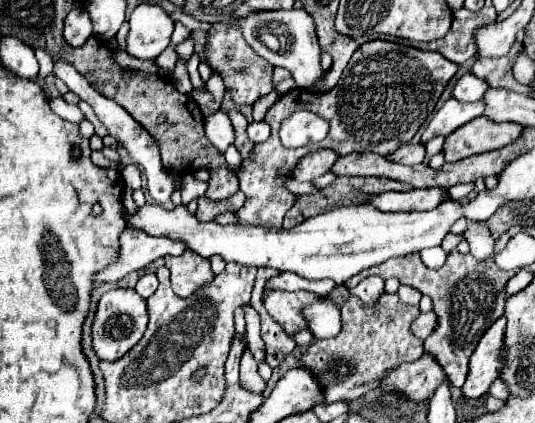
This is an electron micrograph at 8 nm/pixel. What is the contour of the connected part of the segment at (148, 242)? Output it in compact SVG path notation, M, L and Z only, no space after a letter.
M124 229L120 233L116 261L94 275L94 285L116 283L128 273L148 267L158 257L180 253L184 253L184 245L178 241L168 241L168 237L144 237L144 233L136 233L136 229Z

